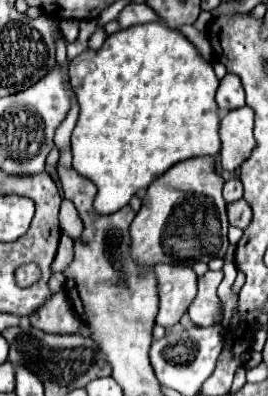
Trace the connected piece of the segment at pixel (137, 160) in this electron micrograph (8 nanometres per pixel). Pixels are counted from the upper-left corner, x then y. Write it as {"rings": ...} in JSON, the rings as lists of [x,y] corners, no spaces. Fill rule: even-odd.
{"rings":[[[163,21],[143,23],[109,35],[99,51],[83,51],[69,62],[69,77],[77,101],[81,101],[81,113],[71,135],[73,169],[97,185],[95,209],[99,213],[119,211],[139,189],[147,189],[179,161],[219,155],[221,141],[215,103],[219,79],[215,77],[213,63],[203,59],[183,33],[169,31]]]}

